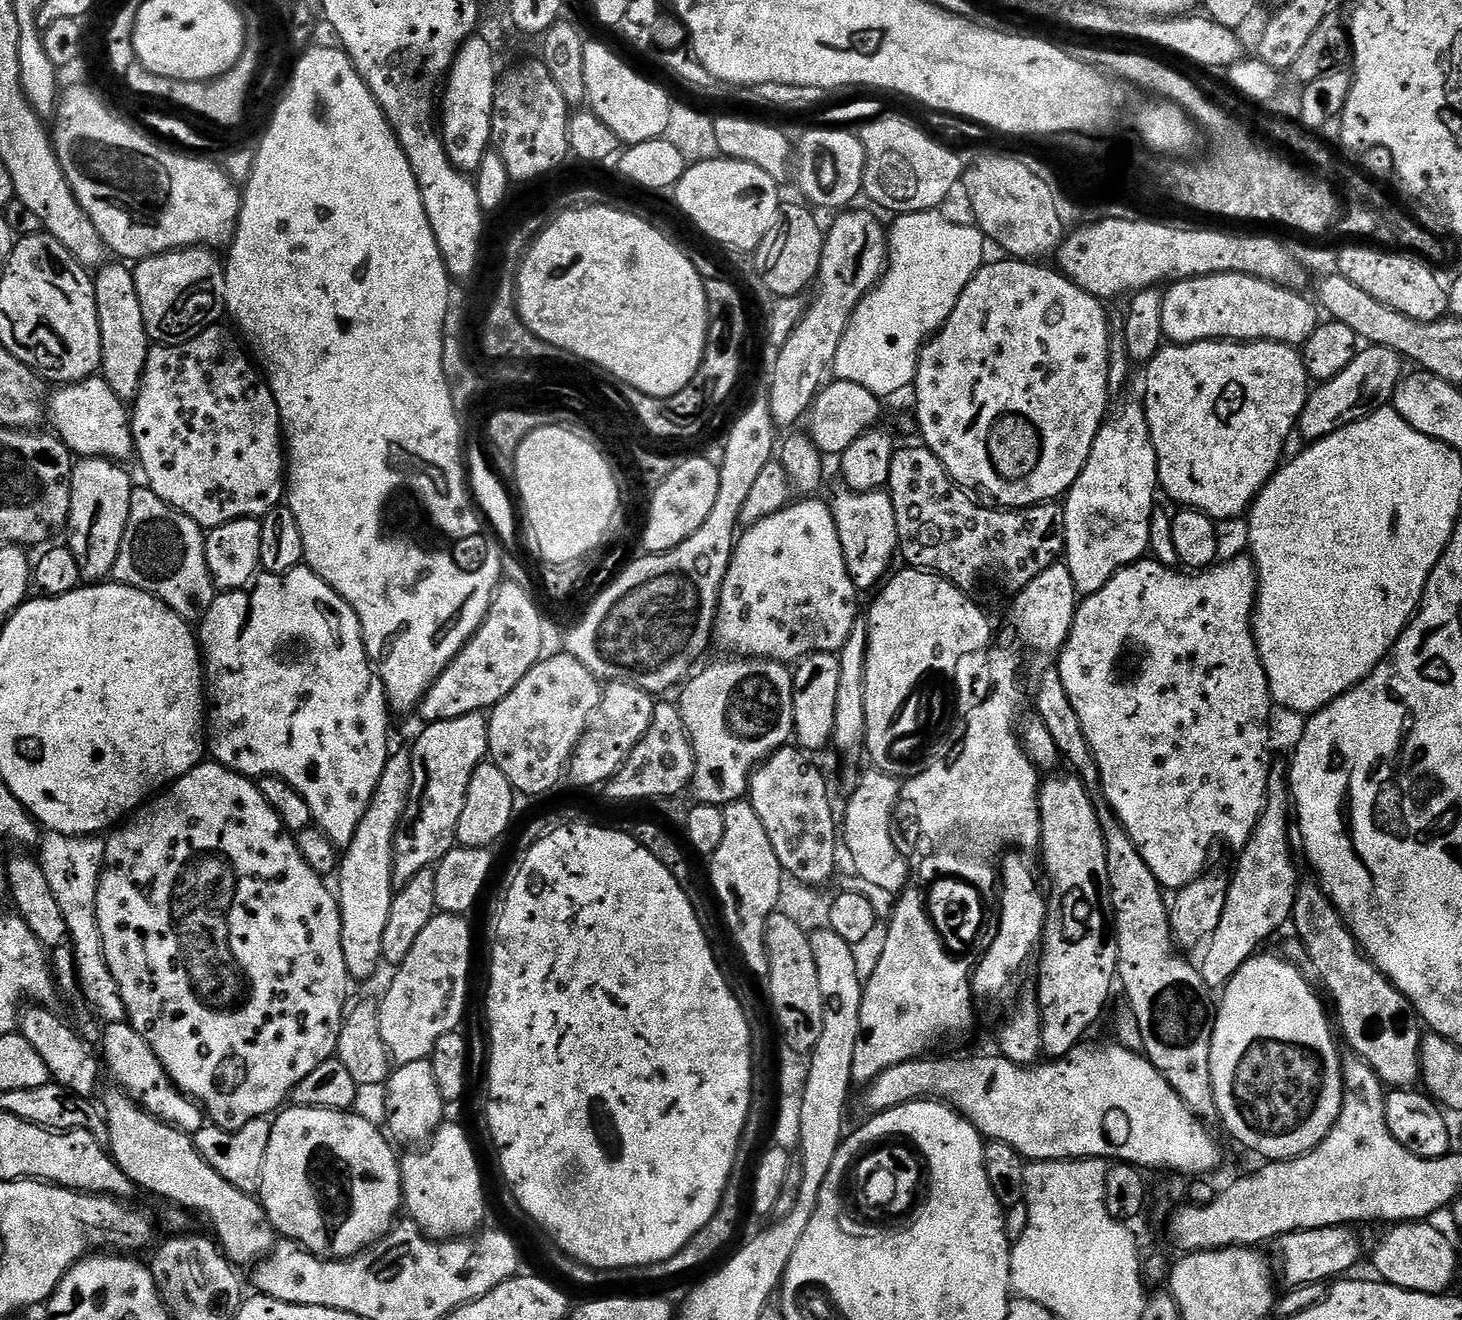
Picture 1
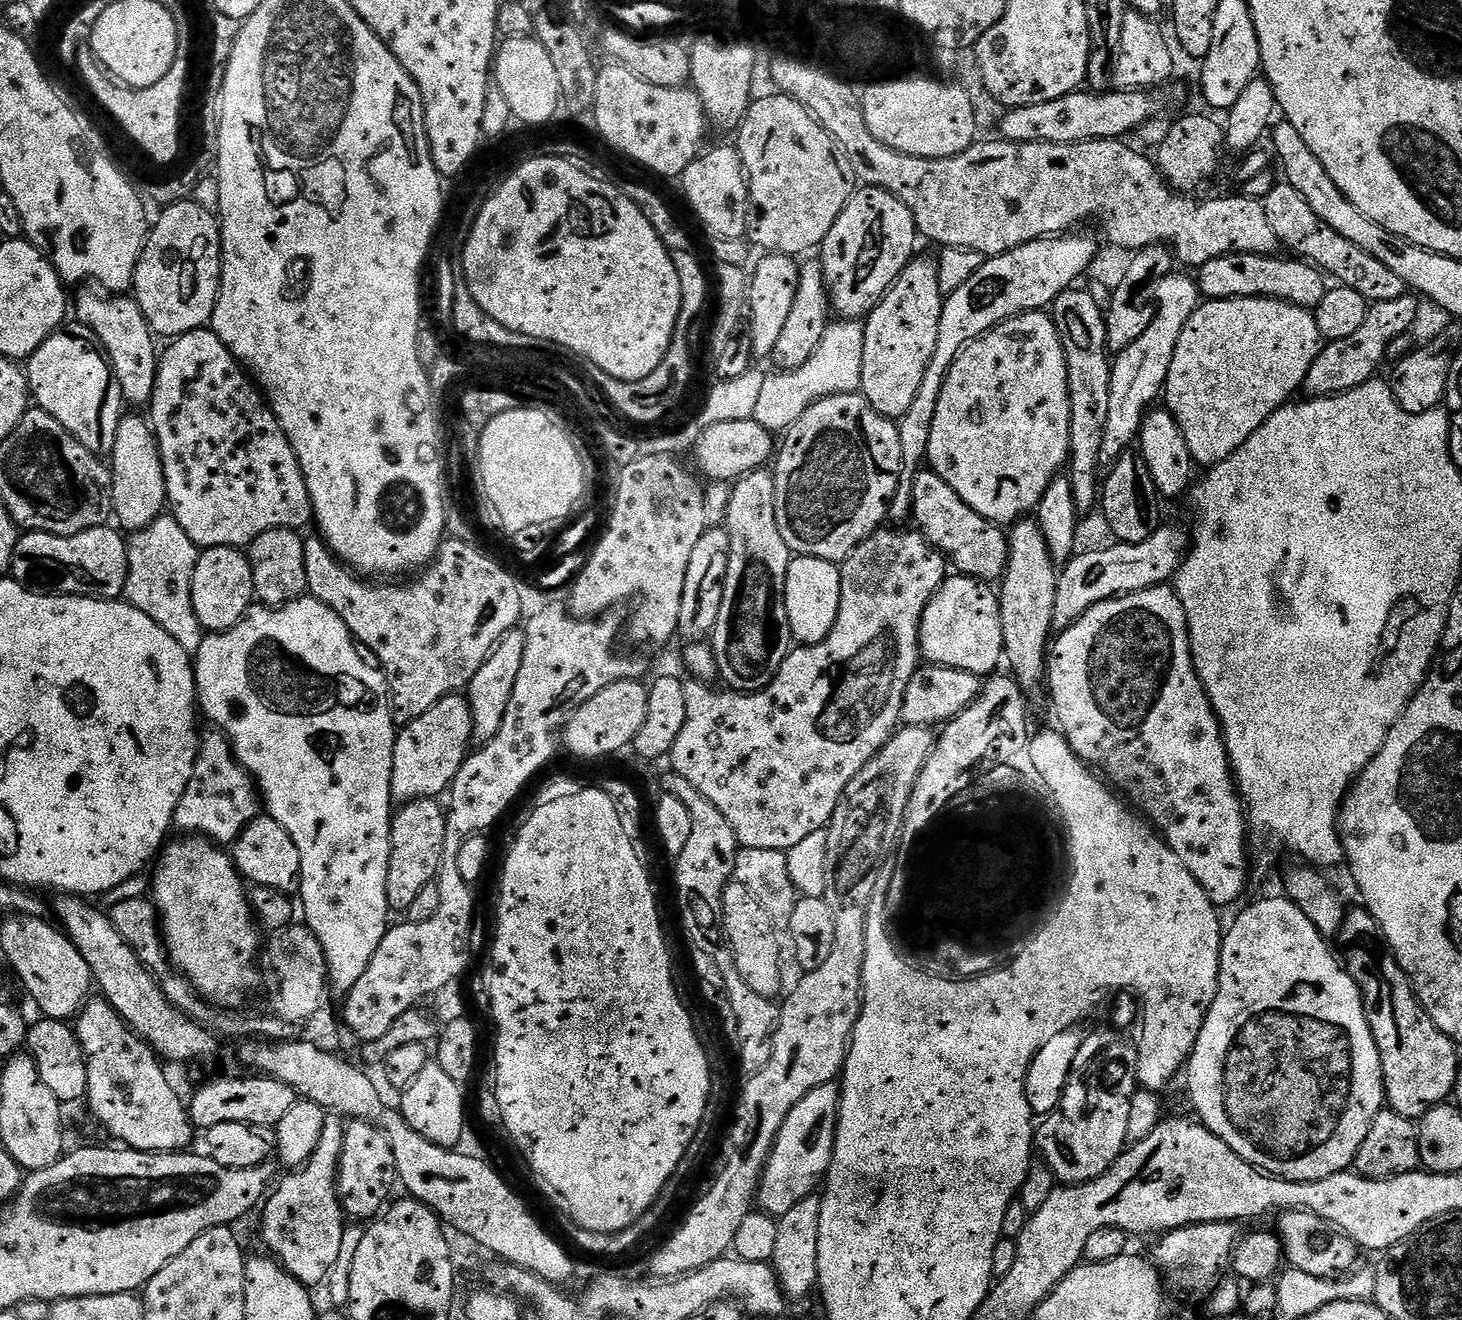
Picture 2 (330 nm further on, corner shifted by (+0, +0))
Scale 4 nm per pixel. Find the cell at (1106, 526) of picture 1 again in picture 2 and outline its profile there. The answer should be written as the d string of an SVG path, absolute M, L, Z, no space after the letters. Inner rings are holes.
M1174 270L1169 276L1162 278L1162 282L1158 282L1154 301L1156 316L1150 326L1146 326L1142 338L1138 338L1134 346L1126 346L1126 350L1122 350L1112 360L1110 415L1106 422L1106 435L1102 438L1101 461L1114 461L1137 443L1140 429L1144 426L1144 418L1155 405L1152 403L1161 399L1164 383L1170 374L1170 362L1178 346L1178 338L1182 338L1186 322L1190 322L1194 310L1202 300L1199 283L1193 277L1191 280L1183 274L1188 275Z

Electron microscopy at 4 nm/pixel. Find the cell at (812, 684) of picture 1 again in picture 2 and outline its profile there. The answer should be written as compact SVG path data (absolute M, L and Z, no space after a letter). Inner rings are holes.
M793 555L786 570L786 618L790 618L790 630L797 645L807 646L822 642L830 634L840 609L842 582L840 564L813 556Z

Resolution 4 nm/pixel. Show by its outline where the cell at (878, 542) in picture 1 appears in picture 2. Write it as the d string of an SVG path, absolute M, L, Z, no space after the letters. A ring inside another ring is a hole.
M847 392L814 402L783 433L784 445L781 448L779 445L774 456L776 517L789 553L840 564L889 519L888 511L900 485L900 471L904 469L902 442L898 442L896 426L897 421L878 414L863 394Z

